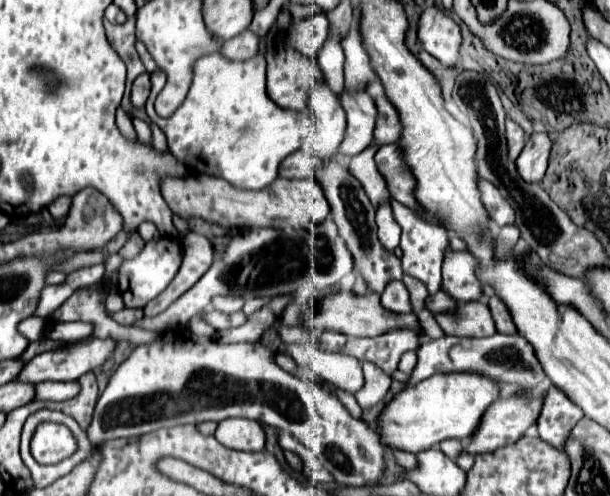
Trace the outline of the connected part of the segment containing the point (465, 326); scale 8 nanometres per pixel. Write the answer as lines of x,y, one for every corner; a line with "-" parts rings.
485,302
459,304
457,314
435,314
443,332
449,336
493,336
495,322

